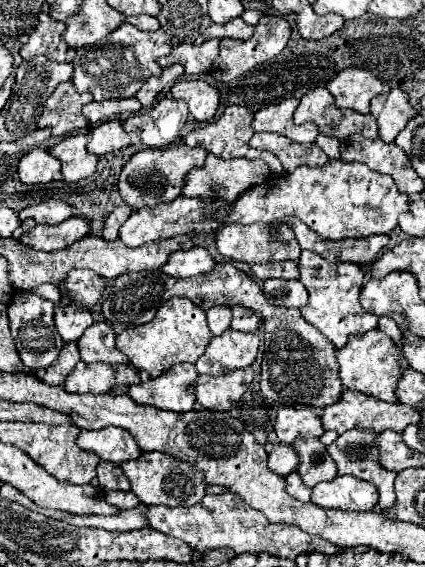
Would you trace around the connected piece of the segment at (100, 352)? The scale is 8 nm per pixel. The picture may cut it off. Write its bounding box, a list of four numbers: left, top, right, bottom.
[77,321,127,363]

